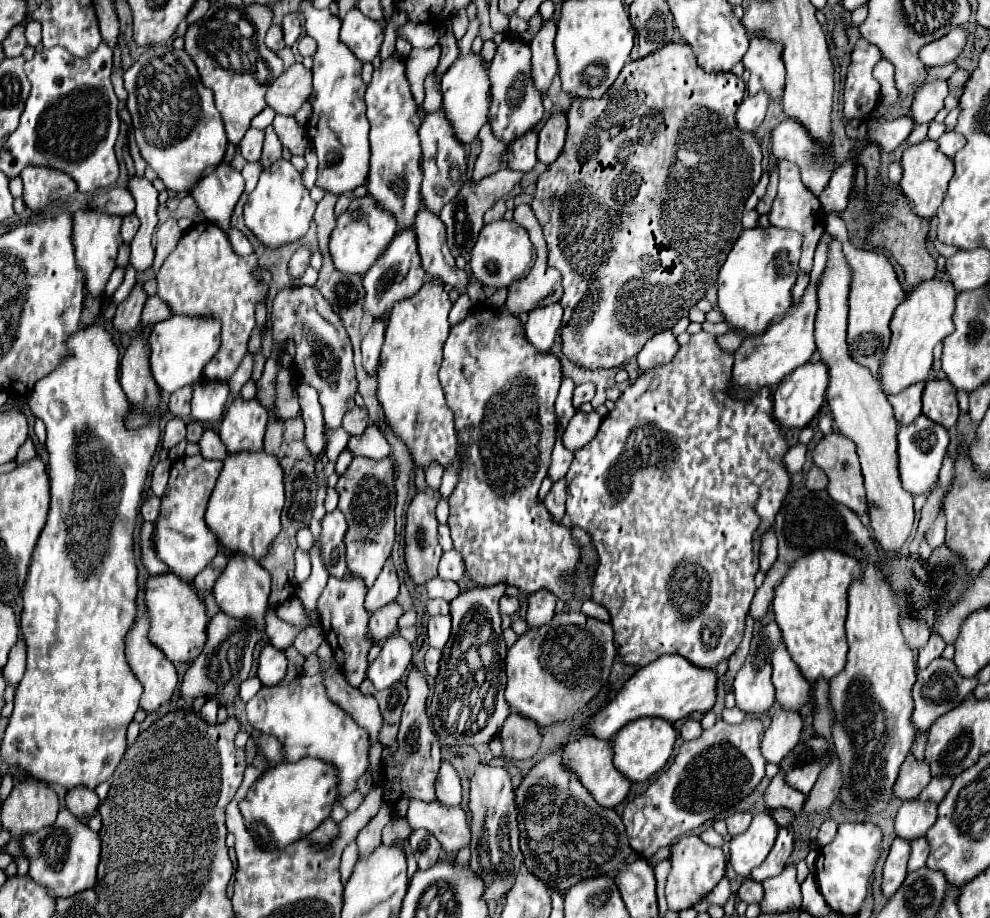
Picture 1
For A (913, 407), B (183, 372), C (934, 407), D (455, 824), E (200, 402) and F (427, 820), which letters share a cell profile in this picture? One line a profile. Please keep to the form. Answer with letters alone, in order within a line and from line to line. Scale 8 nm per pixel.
A
B
C
D F
E

